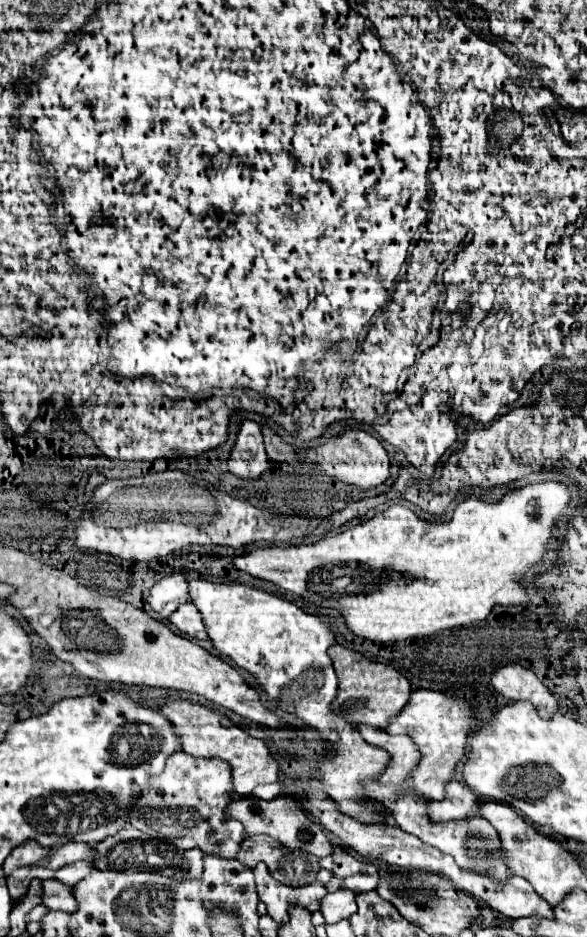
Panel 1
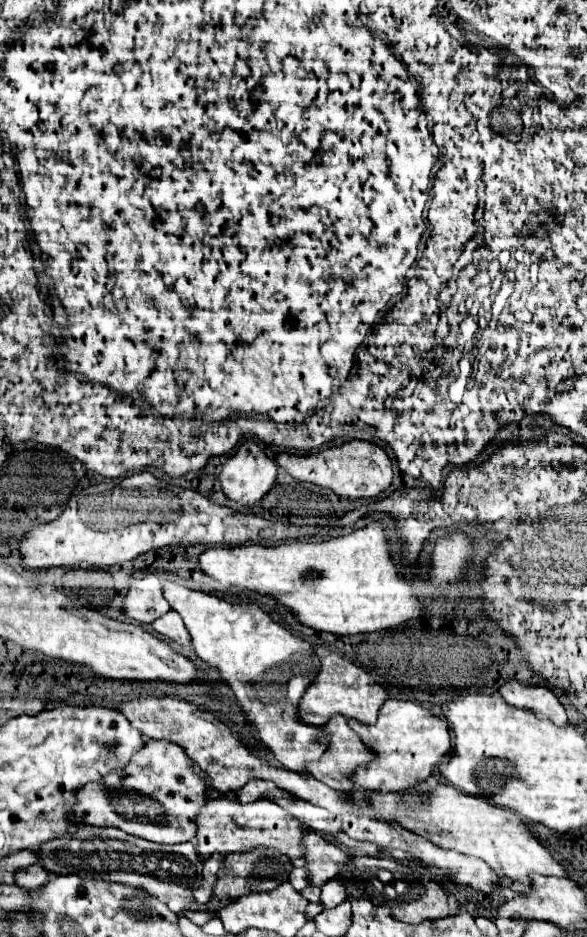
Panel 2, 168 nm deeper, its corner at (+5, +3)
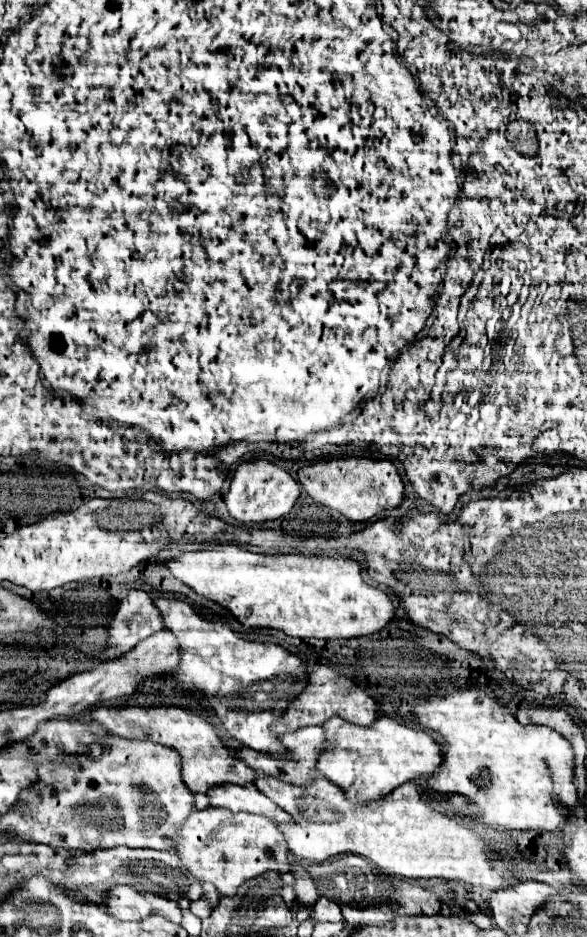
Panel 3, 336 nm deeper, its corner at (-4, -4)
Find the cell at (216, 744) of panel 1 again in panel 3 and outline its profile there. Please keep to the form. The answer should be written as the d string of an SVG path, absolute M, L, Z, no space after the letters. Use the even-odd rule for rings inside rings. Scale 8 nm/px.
M99 706L93 710L91 718L105 726L115 736L121 738L137 738L151 740L157 744L165 744L175 748L181 756L181 778L189 786L191 792L203 792L211 786L233 782L233 784L249 784L253 782L253 770L245 766L245 762L237 760L229 748L219 746L221 740L215 734L215 728L201 716L195 716L183 708L141 708L141 706Z

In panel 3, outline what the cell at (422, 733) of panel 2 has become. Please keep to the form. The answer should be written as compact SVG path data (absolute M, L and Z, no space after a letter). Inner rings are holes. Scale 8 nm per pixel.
M389 716L377 718L369 728L349 724L343 718L329 718L323 730L325 746L315 768L323 778L339 786L351 802L385 798L397 786L415 778L427 778L441 766L439 744L425 730L403 726Z

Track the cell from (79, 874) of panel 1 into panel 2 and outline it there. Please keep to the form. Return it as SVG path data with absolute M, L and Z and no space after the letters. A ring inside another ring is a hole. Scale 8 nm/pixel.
M36 863L36 865L32 865L32 867L28 867L28 869L20 871L20 873L16 873L16 885L28 887L28 889L34 889L34 887L38 889L38 887L46 885L50 881L50 877L52 875L48 875L48 871L44 871L40 867L40 863Z

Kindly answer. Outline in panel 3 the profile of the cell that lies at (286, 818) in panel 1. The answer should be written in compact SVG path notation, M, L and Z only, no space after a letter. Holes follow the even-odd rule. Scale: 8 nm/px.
M207 808L193 810L181 834L177 834L175 852L183 868L193 874L201 884L211 882L219 896L237 894L239 886L251 878L257 878L265 872L287 872L289 850L285 846L283 834L277 830L277 824L271 818L257 814L233 814L229 810Z

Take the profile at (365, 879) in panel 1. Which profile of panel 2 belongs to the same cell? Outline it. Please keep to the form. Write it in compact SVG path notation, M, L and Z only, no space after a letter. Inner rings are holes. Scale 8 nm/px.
M332 879L322 887L322 903L326 907L334 907L346 899L346 883L342 879Z

